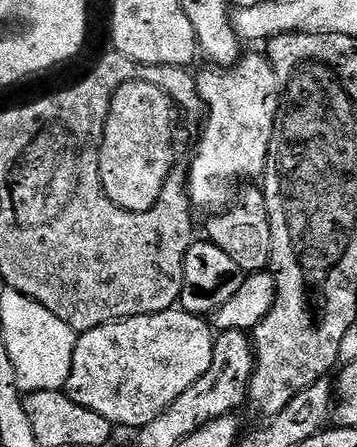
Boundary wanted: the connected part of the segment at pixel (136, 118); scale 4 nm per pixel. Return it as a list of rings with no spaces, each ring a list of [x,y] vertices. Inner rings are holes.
[[[131,81],[118,87],[111,100],[110,115],[100,148],[99,175],[107,197],[131,213],[152,210],[162,187],[173,174],[174,119],[178,114],[168,93],[148,81]]]

